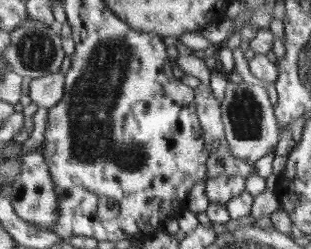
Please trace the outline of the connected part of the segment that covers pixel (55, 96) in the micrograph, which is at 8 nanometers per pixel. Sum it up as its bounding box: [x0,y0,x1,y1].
[28,72,66,110]

